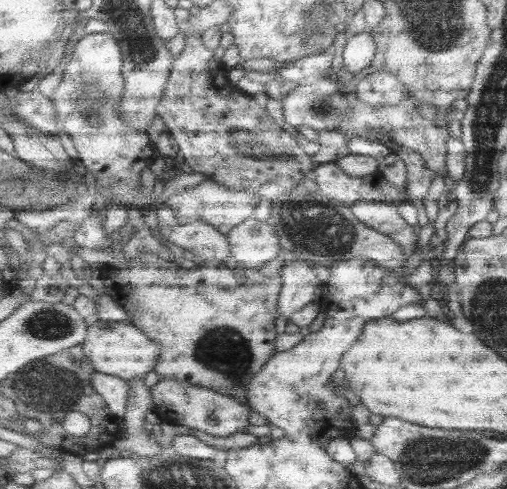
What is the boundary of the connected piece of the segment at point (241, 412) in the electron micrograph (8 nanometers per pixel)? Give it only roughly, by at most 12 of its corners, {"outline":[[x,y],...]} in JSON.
{"outline":[[174,378],[154,388],[154,410],[228,438],[252,408],[234,396]]}

